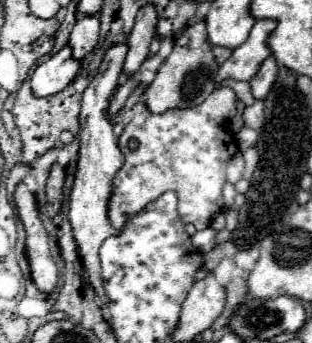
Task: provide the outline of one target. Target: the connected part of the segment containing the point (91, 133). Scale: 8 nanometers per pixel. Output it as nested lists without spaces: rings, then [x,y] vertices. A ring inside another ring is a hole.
[[[126,41],[114,43],[106,55],[104,61],[98,67],[96,77],[92,79],[92,83],[88,85],[88,89],[82,95],[82,111],[80,111],[80,159],[78,159],[78,171],[76,171],[76,181],[70,193],[70,211],[68,211],[68,219],[72,225],[72,233],[74,233],[74,241],[78,245],[78,255],[82,257],[84,263],[84,271],[88,281],[92,283],[96,295],[100,297],[102,305],[106,305],[106,295],[102,289],[102,279],[100,279],[100,245],[104,243],[104,239],[116,235],[118,231],[110,225],[108,221],[108,213],[106,213],[106,203],[112,191],[112,179],[116,175],[116,171],[124,165],[124,155],[118,147],[118,141],[114,137],[112,131],[112,123],[110,123],[110,115],[108,115],[108,107],[112,101],[112,95],[118,87],[118,79],[122,75],[124,69],[124,59],[128,53],[128,45]]]

